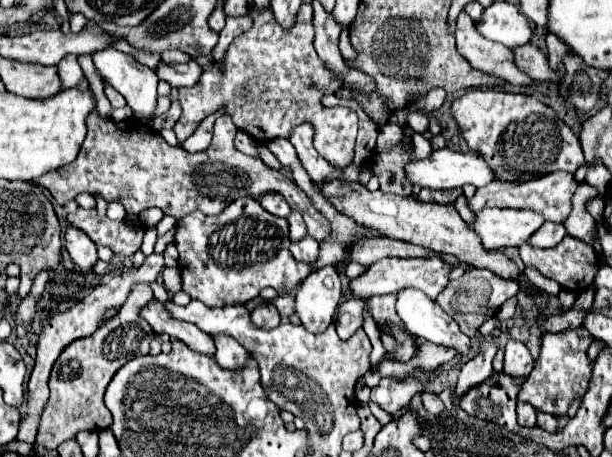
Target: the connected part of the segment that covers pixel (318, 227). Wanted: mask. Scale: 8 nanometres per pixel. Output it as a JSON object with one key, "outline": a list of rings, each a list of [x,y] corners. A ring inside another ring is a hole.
{"outline":[[[92,111],[86,119],[88,135],[78,157],[58,171],[50,171],[38,179],[42,187],[46,187],[52,197],[66,205],[74,201],[82,191],[100,195],[106,203],[118,199],[128,213],[140,213],[148,207],[160,207],[166,215],[182,219],[192,211],[202,211],[204,215],[218,215],[224,211],[234,199],[254,197],[258,199],[266,191],[276,191],[286,197],[294,211],[300,211],[308,235],[316,241],[324,241],[330,235],[330,221],[314,207],[310,197],[280,171],[268,167],[258,157],[248,157],[234,147],[234,135],[238,133],[230,115],[222,115],[214,125],[214,139],[206,151],[188,153],[182,145],[168,145],[162,135],[150,129],[146,123],[130,117],[124,121],[114,121],[108,117],[100,117],[98,111]]]}

